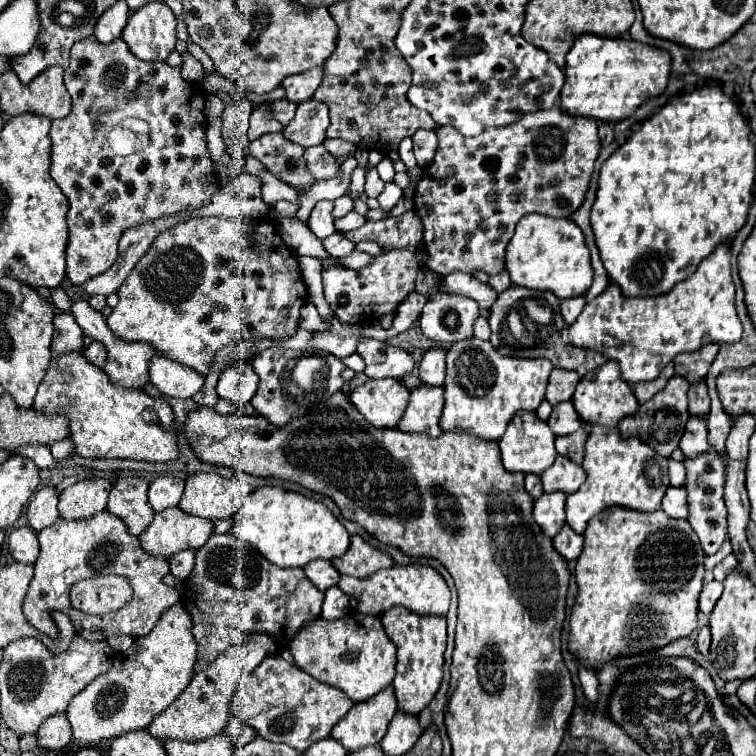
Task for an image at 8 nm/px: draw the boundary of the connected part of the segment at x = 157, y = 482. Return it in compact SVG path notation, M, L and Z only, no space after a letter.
M161 476L155 478L149 486L149 504L155 512L161 512L169 506L177 506L185 490L185 480L177 476Z

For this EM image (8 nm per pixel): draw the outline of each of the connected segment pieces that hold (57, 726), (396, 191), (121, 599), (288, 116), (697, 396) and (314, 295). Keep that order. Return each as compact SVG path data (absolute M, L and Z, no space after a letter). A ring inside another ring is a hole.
M61 712L61 714L49 716L41 724L37 738L39 738L39 744L45 748L51 748L51 750L65 748L71 742L71 724L67 720L67 714Z
M387 182L377 200L379 200L379 206L381 206L383 210L389 210L391 206L397 204L397 200L399 200L401 196L403 196L403 190L401 190L395 182Z
M121 576L81 580L71 586L71 604L87 614L107 614L119 610L131 598L131 586Z
M275 100L271 106L273 106L273 116L275 116L283 126L287 126L287 124L293 120L295 110L297 110L297 104L287 102L287 100Z
M705 380L693 382L689 386L689 414L697 414L697 416L709 414L709 394Z
M300 256L297 260L301 271L304 271L302 272L303 279L306 279L304 282L309 287L308 292L311 296L308 298L308 301L315 305L322 319L324 319L324 316L333 315L334 312L324 297L321 274L323 265L320 263L321 261L312 256Z

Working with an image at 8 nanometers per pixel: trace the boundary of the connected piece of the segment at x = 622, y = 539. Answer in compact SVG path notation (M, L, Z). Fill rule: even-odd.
M609 506L589 520L585 548L577 558L577 598L571 608L569 650L587 666L599 668L605 660L661 648L675 638L689 636L697 626L697 598L703 588L705 552L697 534L683 518L671 518L663 510L637 512L623 506ZM641 630L643 638L633 638Z

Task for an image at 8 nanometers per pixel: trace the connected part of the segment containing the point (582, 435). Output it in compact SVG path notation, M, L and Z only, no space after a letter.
M581 426L575 434L567 434L567 436L557 436L555 440L555 448L561 456L569 456L573 462L581 464L583 460L583 442L589 434L589 426Z

